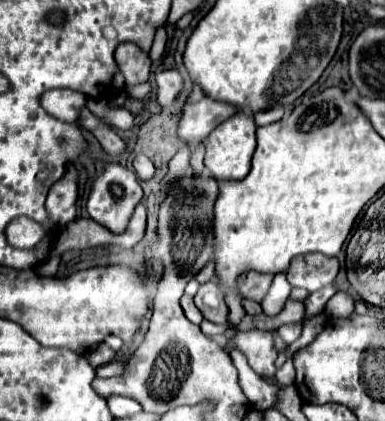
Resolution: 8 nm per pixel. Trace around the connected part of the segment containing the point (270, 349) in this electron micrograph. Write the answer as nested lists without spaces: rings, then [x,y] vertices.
[[[240,331],[236,335],[236,345],[240,351],[248,357],[248,365],[260,375],[260,377],[274,377],[276,373],[276,349],[274,349],[274,337],[270,331]]]

